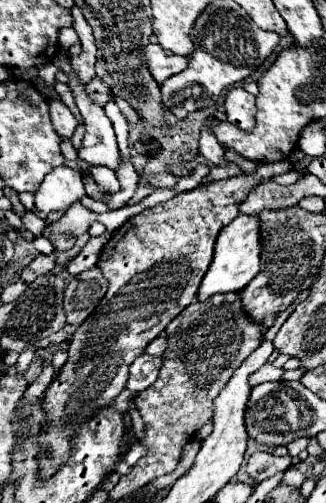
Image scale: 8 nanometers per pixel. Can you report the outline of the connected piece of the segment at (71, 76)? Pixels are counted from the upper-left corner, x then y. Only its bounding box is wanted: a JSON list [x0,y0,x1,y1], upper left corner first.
[54,49,120,169]

